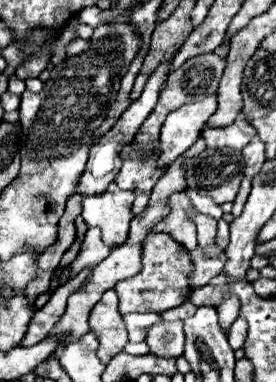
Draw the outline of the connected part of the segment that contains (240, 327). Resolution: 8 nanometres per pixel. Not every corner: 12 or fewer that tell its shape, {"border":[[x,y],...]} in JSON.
{"border":[[238,317],[228,333],[232,349],[244,345],[248,323]]}

